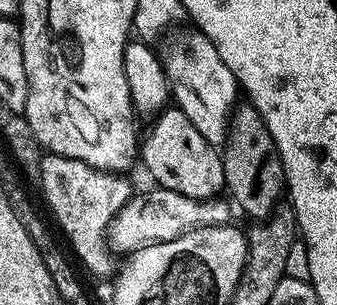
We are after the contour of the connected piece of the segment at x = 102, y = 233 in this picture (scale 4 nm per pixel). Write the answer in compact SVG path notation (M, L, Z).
M45 157L41 161L42 179L39 191L45 194L45 203L53 210L57 223L63 234L69 238L75 254L81 263L93 275L105 279L114 274L114 252L107 240L111 221L119 213L129 199L135 194L135 188L128 183L126 176L111 171L100 171L83 161Z

